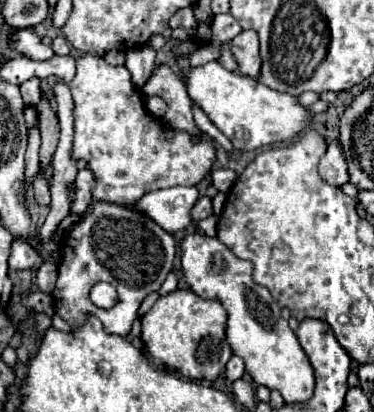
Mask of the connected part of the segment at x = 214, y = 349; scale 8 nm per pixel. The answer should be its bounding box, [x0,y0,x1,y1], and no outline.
[142,289,232,381]

